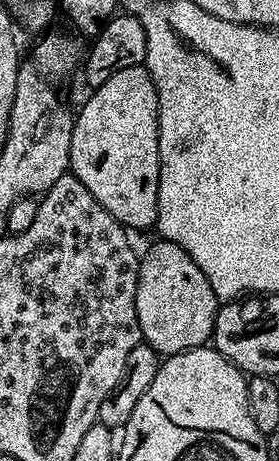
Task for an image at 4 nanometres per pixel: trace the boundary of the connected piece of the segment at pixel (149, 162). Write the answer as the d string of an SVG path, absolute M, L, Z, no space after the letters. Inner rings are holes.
M144 65L132 66L131 68L119 68L119 72L115 72L115 76L111 76L108 80L103 80L103 84L96 87L92 91L93 95L86 100L81 106L81 111L76 111L73 120L73 131L71 132L71 152L69 153L69 170L78 180L87 188L87 192L91 192L91 196L95 196L95 200L99 200L99 204L103 204L103 208L107 212L111 212L111 216L115 216L115 220L122 226L133 230L145 230L156 227L157 225L157 205L159 204L159 120L157 119L157 109L159 108L159 100L155 92L155 84L151 80L148 70Z

